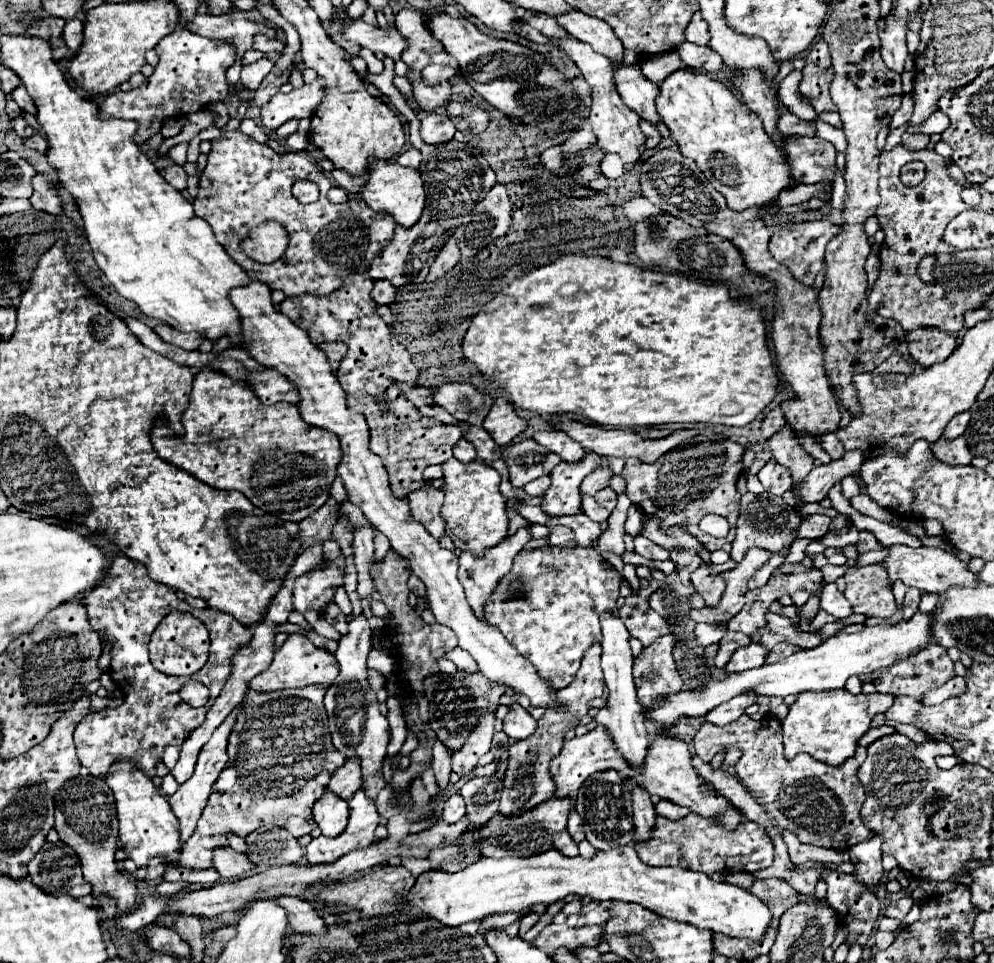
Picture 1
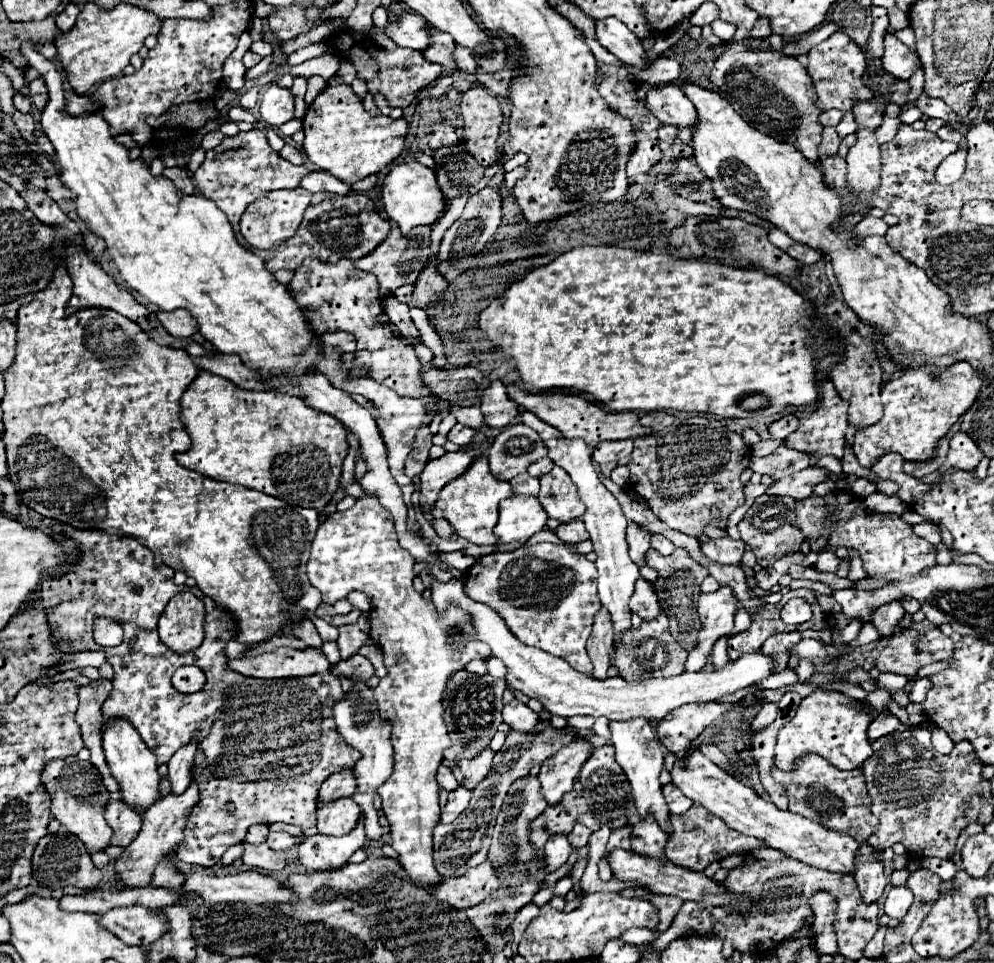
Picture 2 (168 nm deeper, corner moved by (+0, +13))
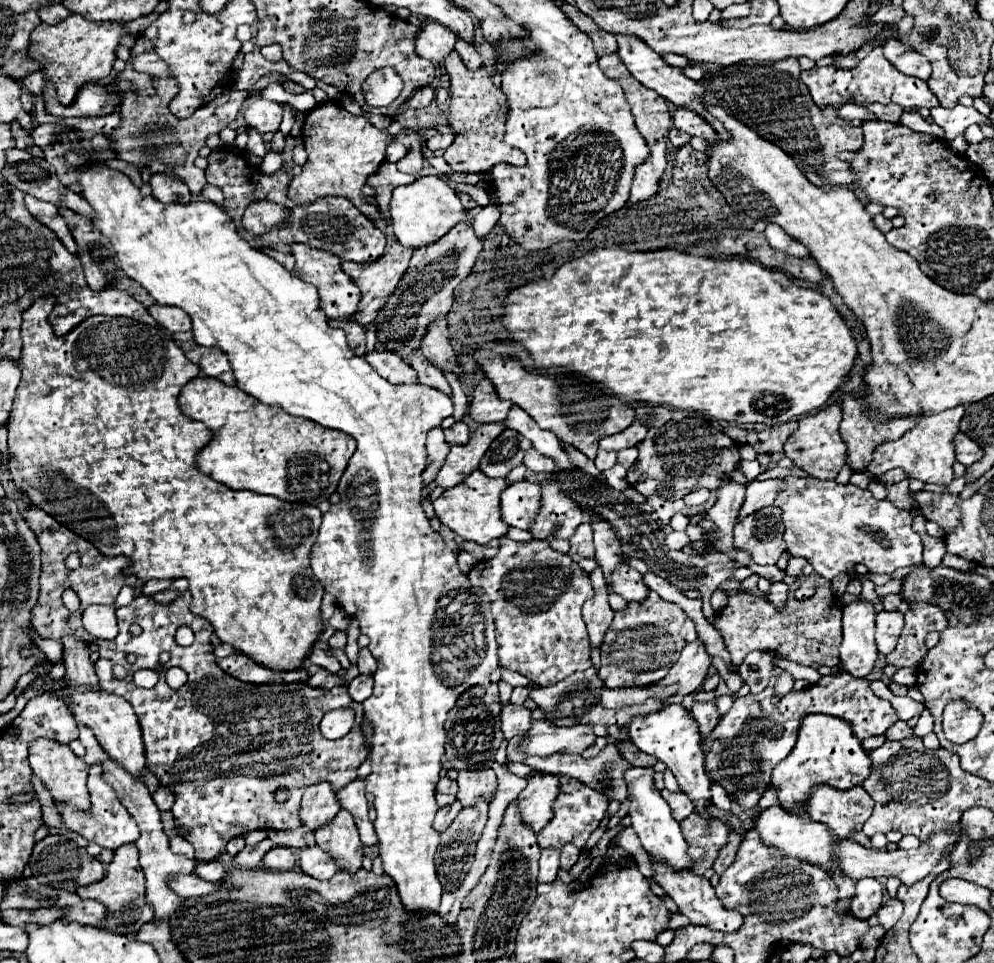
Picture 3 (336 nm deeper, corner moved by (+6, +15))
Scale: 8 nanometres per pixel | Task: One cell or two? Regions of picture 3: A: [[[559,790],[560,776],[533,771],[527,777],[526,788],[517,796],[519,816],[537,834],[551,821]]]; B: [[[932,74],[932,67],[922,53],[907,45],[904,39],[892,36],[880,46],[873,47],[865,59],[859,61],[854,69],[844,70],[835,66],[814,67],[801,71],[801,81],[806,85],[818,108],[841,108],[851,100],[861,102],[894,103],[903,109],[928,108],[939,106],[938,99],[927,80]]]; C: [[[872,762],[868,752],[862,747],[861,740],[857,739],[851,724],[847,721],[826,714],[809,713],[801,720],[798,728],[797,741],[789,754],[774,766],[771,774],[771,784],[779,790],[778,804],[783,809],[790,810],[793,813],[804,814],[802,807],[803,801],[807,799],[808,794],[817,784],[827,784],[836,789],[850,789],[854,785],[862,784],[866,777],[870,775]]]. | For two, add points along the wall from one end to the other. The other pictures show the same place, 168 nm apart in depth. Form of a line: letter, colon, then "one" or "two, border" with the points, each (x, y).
A: one
B: two, border (880, 45), (883, 56), (898, 70), (911, 76), (918, 76), (926, 81)
C: one

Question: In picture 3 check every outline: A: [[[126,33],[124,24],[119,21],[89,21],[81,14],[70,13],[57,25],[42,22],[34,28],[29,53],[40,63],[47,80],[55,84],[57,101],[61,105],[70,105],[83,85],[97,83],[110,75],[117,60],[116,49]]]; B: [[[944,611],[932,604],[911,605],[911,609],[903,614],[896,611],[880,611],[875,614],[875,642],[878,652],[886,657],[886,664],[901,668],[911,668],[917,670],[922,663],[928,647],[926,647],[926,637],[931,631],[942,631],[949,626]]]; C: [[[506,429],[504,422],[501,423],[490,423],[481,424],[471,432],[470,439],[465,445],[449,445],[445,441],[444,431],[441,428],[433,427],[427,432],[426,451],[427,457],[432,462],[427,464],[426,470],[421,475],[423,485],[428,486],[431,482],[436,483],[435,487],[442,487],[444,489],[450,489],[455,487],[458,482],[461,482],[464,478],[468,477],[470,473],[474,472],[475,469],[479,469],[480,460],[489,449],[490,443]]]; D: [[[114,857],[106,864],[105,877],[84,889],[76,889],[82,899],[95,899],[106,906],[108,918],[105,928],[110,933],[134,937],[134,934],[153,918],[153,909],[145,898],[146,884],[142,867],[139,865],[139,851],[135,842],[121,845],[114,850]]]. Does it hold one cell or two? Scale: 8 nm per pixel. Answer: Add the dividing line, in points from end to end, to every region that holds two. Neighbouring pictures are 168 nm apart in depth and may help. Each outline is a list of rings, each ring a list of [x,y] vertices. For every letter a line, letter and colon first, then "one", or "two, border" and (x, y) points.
A: one
B: two, border (904, 614), (903, 625), (896, 644), (885, 655)
C: two, border (450, 446), (443, 463), (433, 477), (434, 480)
D: one

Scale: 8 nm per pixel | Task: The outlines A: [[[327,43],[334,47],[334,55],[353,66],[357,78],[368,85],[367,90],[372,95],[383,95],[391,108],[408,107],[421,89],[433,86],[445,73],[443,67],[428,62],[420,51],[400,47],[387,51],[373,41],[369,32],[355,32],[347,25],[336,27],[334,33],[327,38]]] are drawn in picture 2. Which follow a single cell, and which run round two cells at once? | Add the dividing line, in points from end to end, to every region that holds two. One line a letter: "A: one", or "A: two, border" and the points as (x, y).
A: one

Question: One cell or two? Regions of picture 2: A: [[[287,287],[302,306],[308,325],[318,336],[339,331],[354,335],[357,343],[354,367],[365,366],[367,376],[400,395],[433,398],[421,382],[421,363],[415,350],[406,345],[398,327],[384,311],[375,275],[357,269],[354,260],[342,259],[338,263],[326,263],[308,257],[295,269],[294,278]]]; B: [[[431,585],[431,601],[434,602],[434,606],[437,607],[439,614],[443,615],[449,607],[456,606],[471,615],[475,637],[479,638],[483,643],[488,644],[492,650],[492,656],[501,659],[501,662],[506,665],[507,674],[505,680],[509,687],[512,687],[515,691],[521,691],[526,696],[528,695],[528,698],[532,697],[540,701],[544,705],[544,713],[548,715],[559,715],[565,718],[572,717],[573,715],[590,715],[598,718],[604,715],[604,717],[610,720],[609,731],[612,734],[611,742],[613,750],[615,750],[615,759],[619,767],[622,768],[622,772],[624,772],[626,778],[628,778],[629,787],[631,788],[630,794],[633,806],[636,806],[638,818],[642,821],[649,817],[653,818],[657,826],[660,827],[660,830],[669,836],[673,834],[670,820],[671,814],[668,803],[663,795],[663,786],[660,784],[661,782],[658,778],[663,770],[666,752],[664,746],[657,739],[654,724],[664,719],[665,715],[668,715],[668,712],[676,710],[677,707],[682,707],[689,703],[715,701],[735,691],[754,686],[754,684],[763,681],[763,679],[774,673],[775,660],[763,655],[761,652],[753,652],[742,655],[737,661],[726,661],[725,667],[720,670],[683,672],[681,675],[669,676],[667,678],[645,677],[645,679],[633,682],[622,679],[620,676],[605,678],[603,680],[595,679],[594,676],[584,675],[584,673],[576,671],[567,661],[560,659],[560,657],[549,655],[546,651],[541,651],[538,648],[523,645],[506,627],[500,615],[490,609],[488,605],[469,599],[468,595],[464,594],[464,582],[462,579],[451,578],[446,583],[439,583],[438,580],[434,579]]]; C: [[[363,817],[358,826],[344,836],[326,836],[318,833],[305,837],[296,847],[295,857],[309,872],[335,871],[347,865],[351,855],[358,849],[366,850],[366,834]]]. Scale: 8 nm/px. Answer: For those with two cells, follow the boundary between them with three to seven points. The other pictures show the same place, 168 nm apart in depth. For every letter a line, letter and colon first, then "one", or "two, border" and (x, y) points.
A: one
B: two, border (610, 722), (612, 720), (620, 721), (642, 718), (650, 719), (654, 723)
C: one

